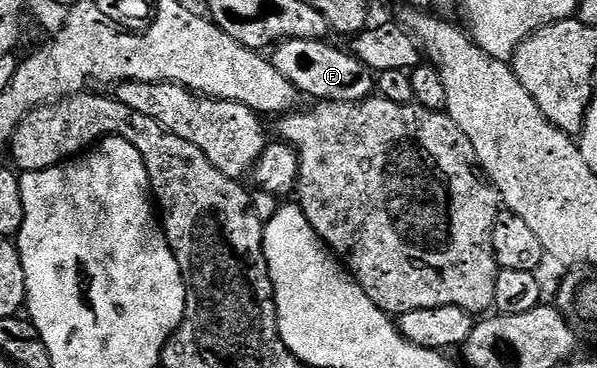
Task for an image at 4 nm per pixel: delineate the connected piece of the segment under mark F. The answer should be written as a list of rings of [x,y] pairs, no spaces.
[[[286,40],[276,43],[271,51],[270,57],[274,68],[294,84],[301,95],[309,94],[316,102],[365,102],[367,98],[373,97],[378,90],[377,75],[362,60],[358,60],[355,54],[347,49],[339,50],[336,46],[331,46],[328,40]]]

